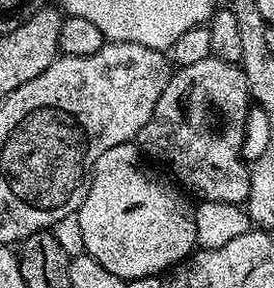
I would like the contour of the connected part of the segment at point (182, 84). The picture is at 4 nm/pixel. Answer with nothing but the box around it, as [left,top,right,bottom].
[136,56,250,203]

